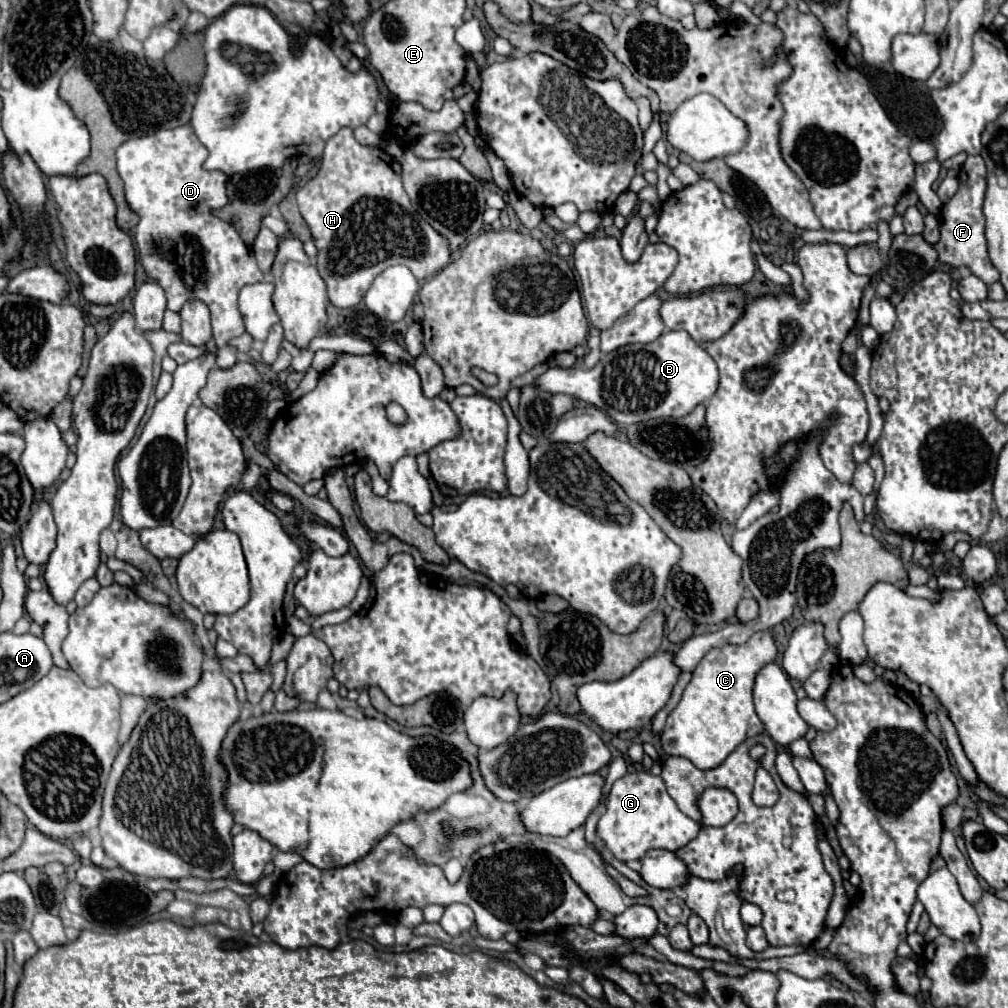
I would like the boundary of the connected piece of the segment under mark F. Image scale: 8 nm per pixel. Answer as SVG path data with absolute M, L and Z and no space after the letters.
M969 155L961 173L959 173L959 189L949 199L949 203L941 209L941 237L933 245L939 253L939 261L947 263L951 267L969 267L973 275L983 279L987 285L999 281L999 271L993 267L987 255L987 241L983 235L985 229L985 217L983 217L983 199L985 199L985 187L987 187L987 169L981 155Z

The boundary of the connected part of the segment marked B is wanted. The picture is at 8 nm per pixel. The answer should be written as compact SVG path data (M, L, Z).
M665 331L659 339L645 345L627 345L619 347L599 359L599 363L593 369L547 369L535 385L549 393L565 393L571 397L577 397L585 403L595 405L597 409L603 409L617 425L625 427L631 423L641 423L647 419L657 417L683 417L691 413L697 405L707 403L719 385L719 371L715 361L701 349L699 343L695 343L687 331Z

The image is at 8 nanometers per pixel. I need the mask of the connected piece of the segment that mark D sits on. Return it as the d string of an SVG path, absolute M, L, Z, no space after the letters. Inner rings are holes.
M191 125L129 139L117 149L117 167L125 183L127 203L141 217L135 231L135 243L147 275L163 287L167 295L167 309L171 311L179 311L189 299L201 299L211 311L215 343L217 347L225 347L229 339L239 337L245 331L243 317L237 307L237 295L241 287L263 281L263 271L257 267L253 251L243 243L235 227L211 215L211 209L221 209L229 201L225 193L227 177L221 171L205 171L201 167L205 159L207 149L195 137Z

